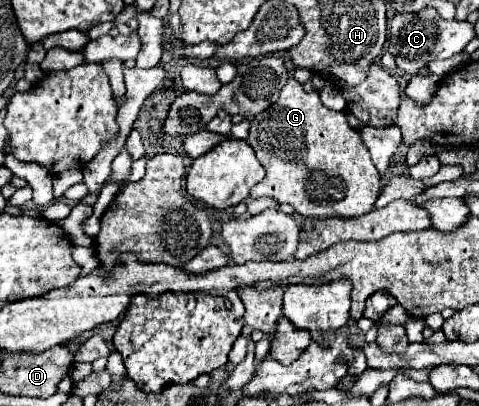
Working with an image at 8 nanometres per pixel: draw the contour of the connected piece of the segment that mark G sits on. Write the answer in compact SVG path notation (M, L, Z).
M290 77L278 101L252 119L248 143L266 169L266 177L252 187L250 197L276 197L308 219L360 217L374 209L380 177L360 131L352 129L340 111L324 107L316 91L306 93L296 79Z

